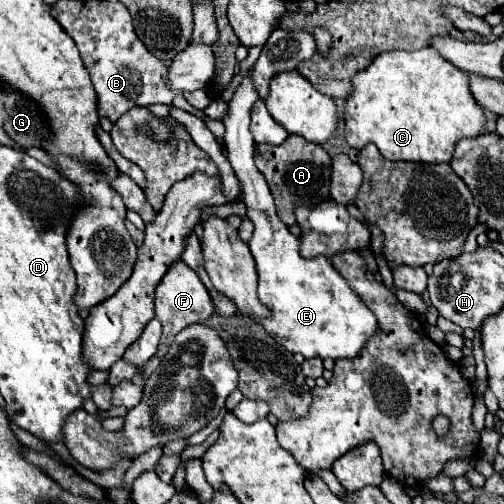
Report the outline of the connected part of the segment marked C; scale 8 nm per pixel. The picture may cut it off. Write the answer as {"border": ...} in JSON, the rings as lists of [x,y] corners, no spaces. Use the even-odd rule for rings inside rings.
{"border":[[[426,47],[420,51],[386,51],[380,53],[368,69],[360,71],[352,79],[354,93],[346,99],[346,141],[350,147],[362,149],[366,143],[374,143],[388,161],[412,161],[412,163],[448,163],[454,153],[454,145],[462,137],[478,137],[484,133],[486,117],[484,109],[472,99],[468,73],[446,61],[436,49]]]}

